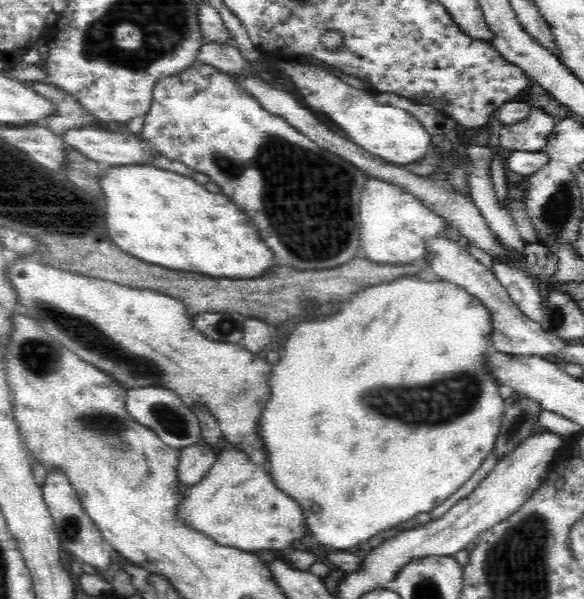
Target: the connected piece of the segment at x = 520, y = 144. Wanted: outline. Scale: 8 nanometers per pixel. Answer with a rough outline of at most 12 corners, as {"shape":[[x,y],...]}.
{"shape":[[531,105],[531,115],[500,130],[513,152],[541,151],[556,120]]}

